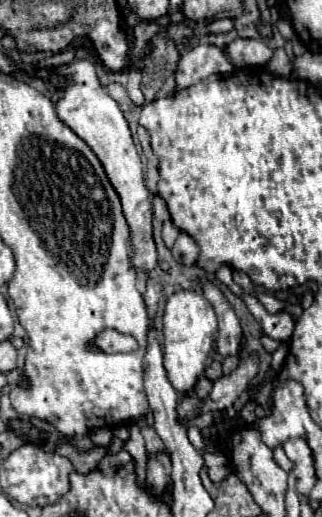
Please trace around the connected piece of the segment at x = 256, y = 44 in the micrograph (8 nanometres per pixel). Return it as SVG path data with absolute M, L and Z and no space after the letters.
M235 39L231 45L227 45L227 53L233 61L233 65L265 65L273 51L263 43L255 39Z

